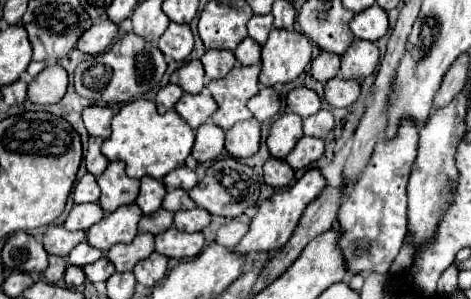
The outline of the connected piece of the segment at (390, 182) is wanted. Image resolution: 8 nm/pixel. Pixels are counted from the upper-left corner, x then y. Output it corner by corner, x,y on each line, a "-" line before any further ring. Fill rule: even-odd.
404,118
394,138
376,142
368,166
354,184
350,196
340,206
338,246
342,250
348,274
368,274
368,272
386,274
392,260
400,252
404,236
408,232
406,184
410,178
412,162
416,160
416,144
418,144
418,126
416,122
412,122
412,118

